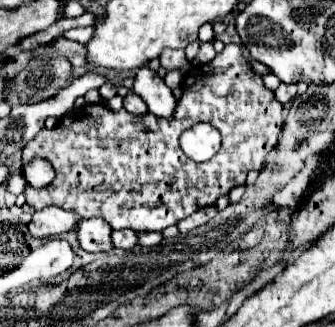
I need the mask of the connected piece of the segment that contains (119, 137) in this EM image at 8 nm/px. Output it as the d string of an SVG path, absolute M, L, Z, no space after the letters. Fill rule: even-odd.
M227 44L221 54L217 54L207 64L197 64L191 72L185 74L181 84L183 96L177 104L175 118L163 120L151 114L135 116L127 110L111 110L103 104L83 104L67 112L67 116L59 118L53 130L39 132L25 148L23 148L23 164L31 158L45 158L53 164L57 176L53 184L43 190L35 190L31 186L25 188L27 204L35 210L47 206L59 206L63 210L71 210L81 218L101 216L105 218L113 230L131 228L135 232L155 230L161 232L171 224L191 216L195 210L215 204L221 194L227 194L231 188L245 184L247 174L251 170L261 170L267 154L275 148L281 126L283 126L283 104L275 98L271 90L263 86L261 76L251 68L249 58L237 44ZM197 122L209 122L221 132L221 150L209 162L189 160L179 148L179 134L191 128Z

